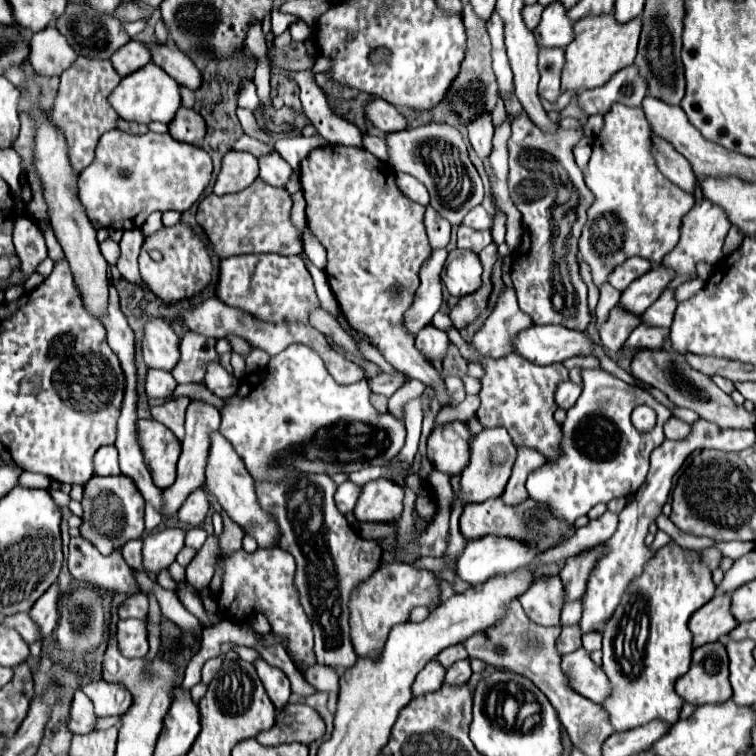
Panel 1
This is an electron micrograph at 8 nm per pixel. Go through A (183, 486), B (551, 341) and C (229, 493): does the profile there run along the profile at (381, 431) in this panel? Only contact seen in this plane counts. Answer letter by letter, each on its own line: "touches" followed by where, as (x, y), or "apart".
A: touches (220, 422)
B: apart
C: touches (237, 454)

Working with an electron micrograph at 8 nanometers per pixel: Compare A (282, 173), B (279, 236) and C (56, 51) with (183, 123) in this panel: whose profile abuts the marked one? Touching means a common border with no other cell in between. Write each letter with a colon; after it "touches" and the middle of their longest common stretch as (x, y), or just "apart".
A: apart
B: apart
C: apart

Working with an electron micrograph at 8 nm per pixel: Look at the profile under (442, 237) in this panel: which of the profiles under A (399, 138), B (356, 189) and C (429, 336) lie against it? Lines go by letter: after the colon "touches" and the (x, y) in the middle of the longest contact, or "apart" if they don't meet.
A: touches (440, 214)
B: touches (425, 229)
C: apart

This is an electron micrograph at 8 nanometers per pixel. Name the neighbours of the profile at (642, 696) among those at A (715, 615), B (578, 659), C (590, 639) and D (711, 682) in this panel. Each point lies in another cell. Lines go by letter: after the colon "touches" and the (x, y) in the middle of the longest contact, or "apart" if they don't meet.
A: touches (691, 615)
B: touches (609, 682)
C: touches (601, 640)
D: touches (681, 675)

